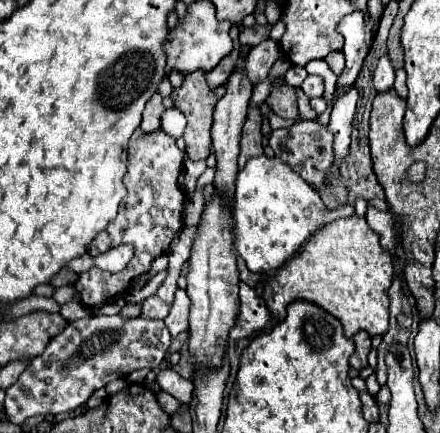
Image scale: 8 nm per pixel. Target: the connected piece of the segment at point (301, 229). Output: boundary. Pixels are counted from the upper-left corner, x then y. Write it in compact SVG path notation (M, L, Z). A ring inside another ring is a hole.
M256 156L246 162L244 170L238 172L234 192L234 220L236 220L236 250L246 260L250 272L268 272L280 268L292 258L302 244L322 226L355 214L353 205L338 210L326 210L316 190L302 180L286 162L280 158Z

